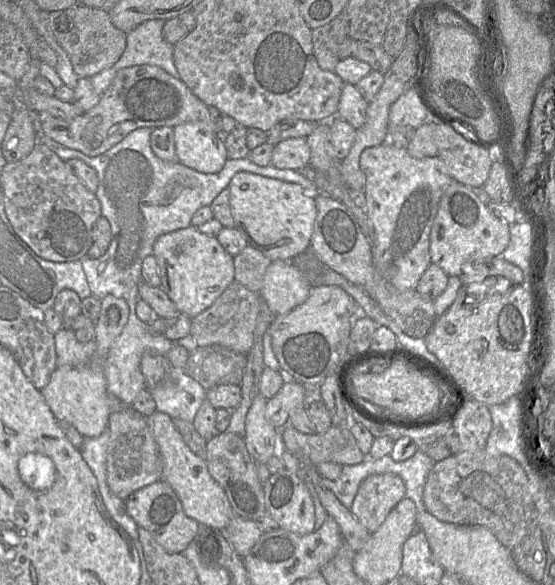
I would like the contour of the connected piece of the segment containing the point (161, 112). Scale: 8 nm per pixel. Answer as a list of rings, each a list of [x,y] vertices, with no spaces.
[[[137,65],[117,71],[98,104],[82,115],[64,120],[39,113],[44,134],[57,144],[96,157],[142,127],[172,127],[187,122],[210,123],[209,106],[179,79],[154,65]]]

